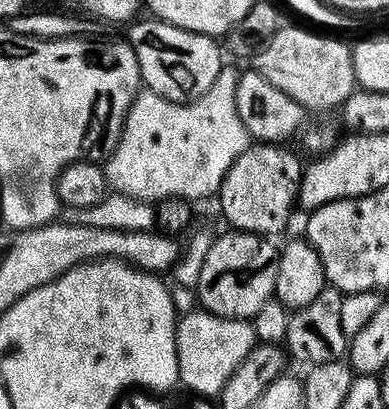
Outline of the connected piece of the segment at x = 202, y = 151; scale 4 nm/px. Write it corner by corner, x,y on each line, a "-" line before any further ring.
230,63
223,64
216,75
216,83
204,91
194,101
169,101
149,91
139,92
130,110
126,113
126,122
122,124
122,134
118,145
109,157
105,158
106,184
113,192
123,193
137,201
156,203
169,197
213,198
222,185
228,167
240,159
242,152
252,143
244,123
236,111
236,87
239,70
234,70

